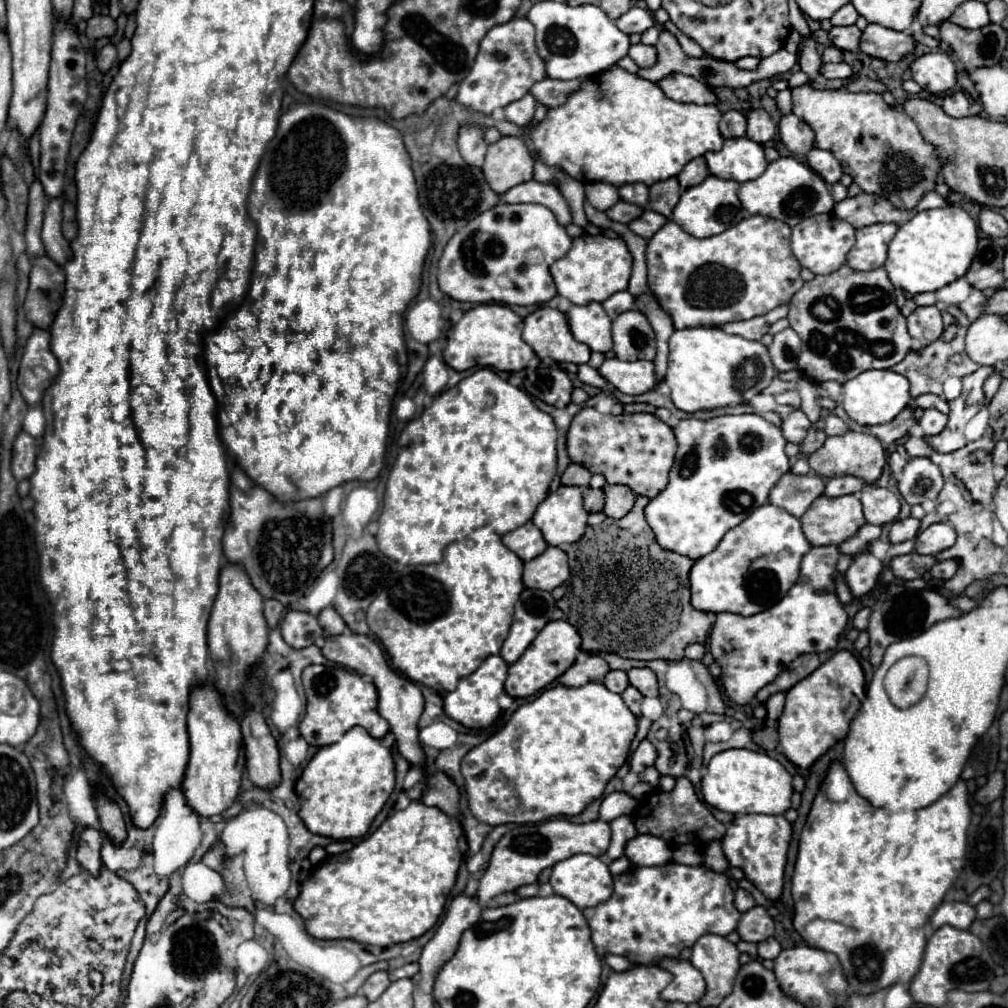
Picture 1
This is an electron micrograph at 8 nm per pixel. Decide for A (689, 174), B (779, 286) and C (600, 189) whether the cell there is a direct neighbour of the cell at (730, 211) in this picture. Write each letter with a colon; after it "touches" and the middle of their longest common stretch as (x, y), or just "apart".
A: touches (697, 183)
B: touches (705, 237)
C: apart

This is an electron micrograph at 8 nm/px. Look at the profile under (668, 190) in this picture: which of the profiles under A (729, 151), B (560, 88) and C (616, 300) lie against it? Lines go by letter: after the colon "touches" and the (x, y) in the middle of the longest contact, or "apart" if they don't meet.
A: apart
B: apart
C: apart

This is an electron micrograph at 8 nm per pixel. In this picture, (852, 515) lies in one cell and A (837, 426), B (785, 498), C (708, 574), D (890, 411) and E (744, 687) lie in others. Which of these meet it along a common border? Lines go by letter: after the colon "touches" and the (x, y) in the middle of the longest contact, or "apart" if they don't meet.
A: apart
B: touches (810, 505)
C: touches (804, 533)
D: apart
E: touches (824, 545)

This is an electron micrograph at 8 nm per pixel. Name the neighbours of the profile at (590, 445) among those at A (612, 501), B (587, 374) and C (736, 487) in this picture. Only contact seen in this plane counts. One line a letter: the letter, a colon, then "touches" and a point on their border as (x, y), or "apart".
A: touches (624, 485)
B: apart
C: touches (672, 464)

